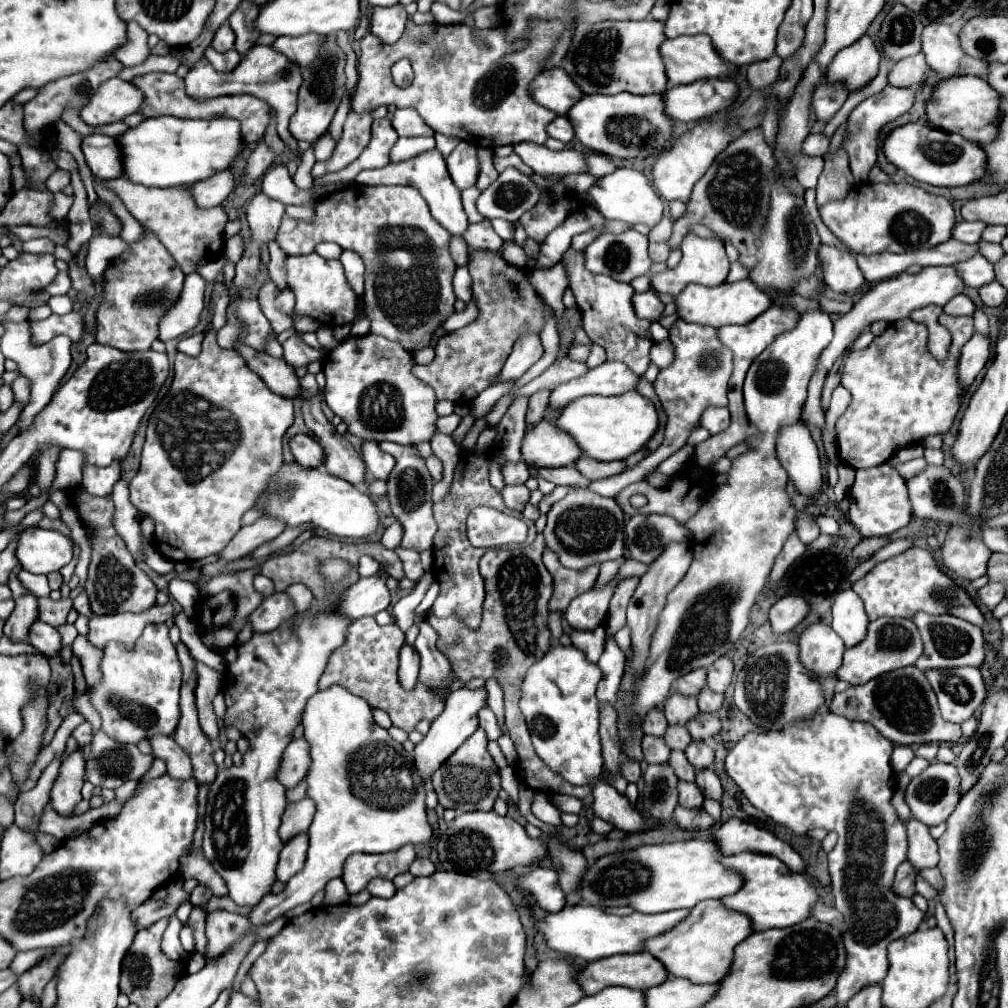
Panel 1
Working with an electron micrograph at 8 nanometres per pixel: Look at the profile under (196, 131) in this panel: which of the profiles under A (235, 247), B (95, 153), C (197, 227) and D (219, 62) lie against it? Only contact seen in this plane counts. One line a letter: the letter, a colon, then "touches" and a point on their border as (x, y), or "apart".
A: apart
B: touches (122, 156)
C: touches (152, 186)
D: apart

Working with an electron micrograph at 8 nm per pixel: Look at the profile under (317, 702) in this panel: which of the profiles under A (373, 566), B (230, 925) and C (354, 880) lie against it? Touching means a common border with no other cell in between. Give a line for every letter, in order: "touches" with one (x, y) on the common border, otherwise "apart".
A: apart
B: touches (250, 922)
C: touches (374, 853)

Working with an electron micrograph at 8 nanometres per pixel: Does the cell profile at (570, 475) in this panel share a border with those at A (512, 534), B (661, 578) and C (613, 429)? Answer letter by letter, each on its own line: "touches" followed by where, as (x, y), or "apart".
A: apart
B: apart
C: apart

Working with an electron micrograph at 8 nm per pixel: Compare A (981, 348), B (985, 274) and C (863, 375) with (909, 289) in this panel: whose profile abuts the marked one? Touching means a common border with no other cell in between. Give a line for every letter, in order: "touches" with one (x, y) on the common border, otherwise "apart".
A: apart
B: touches (959, 276)
C: touches (899, 320)

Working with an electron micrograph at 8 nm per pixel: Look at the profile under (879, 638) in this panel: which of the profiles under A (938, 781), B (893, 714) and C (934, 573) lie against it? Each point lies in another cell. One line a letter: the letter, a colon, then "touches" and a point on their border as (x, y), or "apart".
A: apart
B: touches (881, 674)
C: touches (890, 616)

